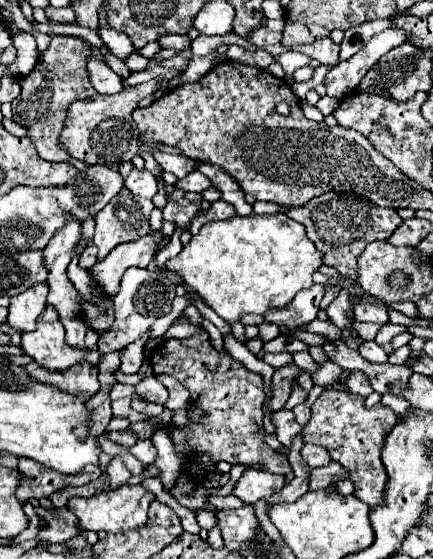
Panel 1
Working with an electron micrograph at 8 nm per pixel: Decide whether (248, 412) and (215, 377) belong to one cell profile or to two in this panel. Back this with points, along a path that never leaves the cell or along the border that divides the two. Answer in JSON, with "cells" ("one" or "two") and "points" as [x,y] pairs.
{"cells":"one","points":[[233,392]]}

